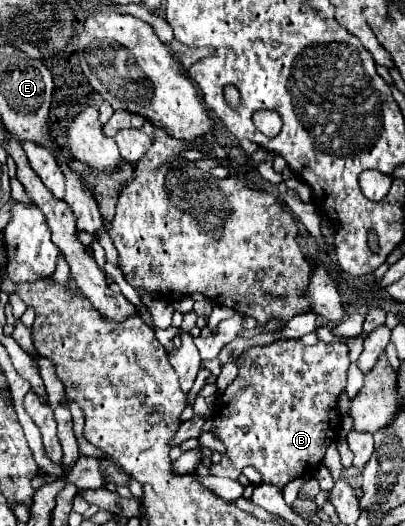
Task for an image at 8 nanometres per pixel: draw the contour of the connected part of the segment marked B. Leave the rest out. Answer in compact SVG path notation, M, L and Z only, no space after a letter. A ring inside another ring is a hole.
M279 339L265 347L249 347L239 361L237 377L215 399L211 433L225 445L225 453L217 465L209 465L211 475L237 479L243 467L253 465L261 471L263 481L283 489L289 481L309 475L325 457L329 443L337 439L341 419L337 415L339 395L345 393L349 371L349 355L343 343L323 343L309 347L297 339Z

